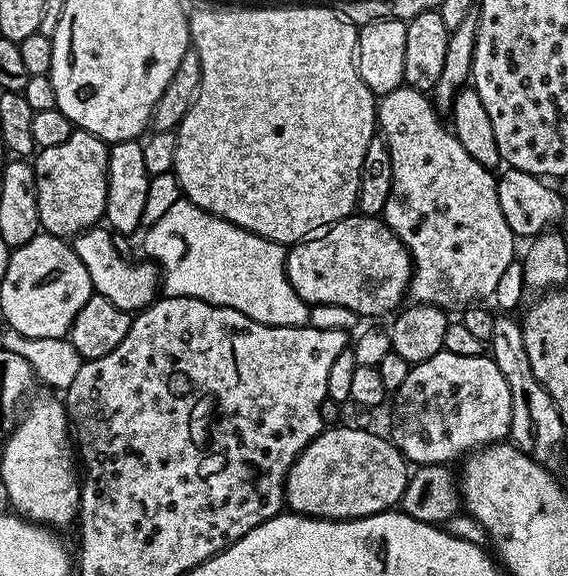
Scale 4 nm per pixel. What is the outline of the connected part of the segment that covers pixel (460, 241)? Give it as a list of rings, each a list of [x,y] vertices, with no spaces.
[[[404,84],[395,88],[395,92],[380,95],[377,103],[377,125],[380,137],[385,139],[387,148],[391,152],[391,196],[387,196],[383,221],[393,229],[395,236],[399,236],[401,243],[409,250],[409,257],[413,259],[415,286],[418,286],[429,297],[426,299],[432,305],[442,308],[450,308],[449,306],[464,308],[478,300],[485,300],[481,298],[492,299],[495,287],[499,285],[499,280],[503,276],[507,264],[515,261],[515,254],[513,254],[515,235],[511,232],[507,220],[503,220],[503,208],[499,208],[499,192],[497,191],[497,179],[494,171],[489,170],[483,164],[479,164],[479,160],[473,159],[463,148],[463,144],[459,144],[459,140],[453,135],[452,129],[446,123],[445,126],[441,123],[440,117],[442,118],[442,115],[433,105],[428,93],[412,90]]]

